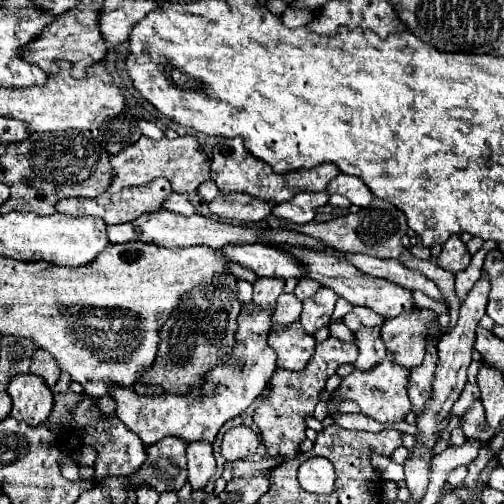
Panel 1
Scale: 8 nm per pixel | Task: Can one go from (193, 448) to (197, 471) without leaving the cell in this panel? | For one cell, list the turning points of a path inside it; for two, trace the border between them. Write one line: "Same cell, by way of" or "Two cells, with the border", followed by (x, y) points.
Same cell, by way of (191, 458)

